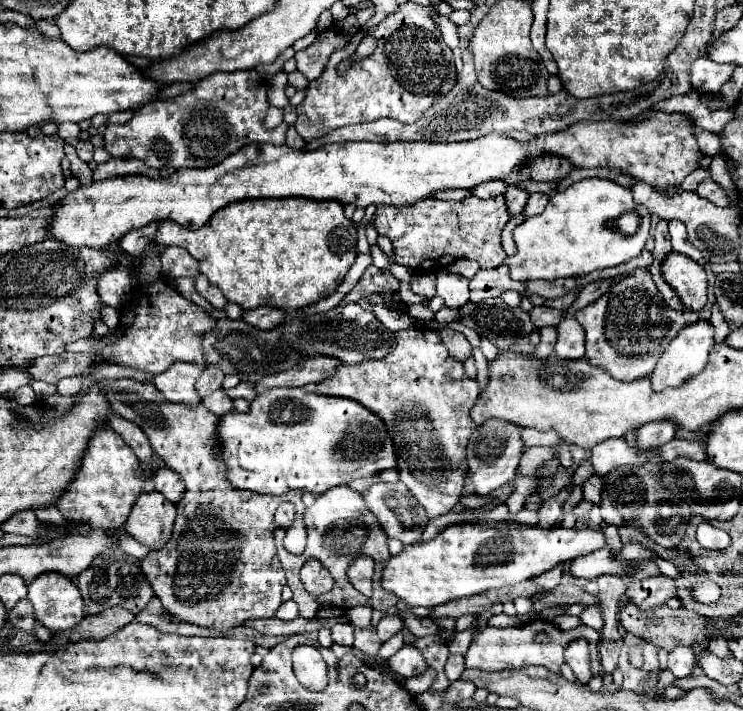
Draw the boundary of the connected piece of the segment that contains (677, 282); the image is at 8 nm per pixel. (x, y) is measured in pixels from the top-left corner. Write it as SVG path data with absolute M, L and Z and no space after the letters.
M671 253L669 259L665 259L663 273L665 273L665 279L669 281L669 285L681 297L685 309L701 311L705 307L707 287L709 287L707 273L697 261L689 259L681 253Z

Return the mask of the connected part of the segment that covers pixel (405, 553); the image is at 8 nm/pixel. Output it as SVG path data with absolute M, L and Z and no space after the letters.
M501 523L495 527L451 525L431 541L403 545L401 553L387 561L381 587L409 607L437 607L487 589L517 585L549 571L553 565L593 553L605 545L607 539L601 529L539 529L517 523Z

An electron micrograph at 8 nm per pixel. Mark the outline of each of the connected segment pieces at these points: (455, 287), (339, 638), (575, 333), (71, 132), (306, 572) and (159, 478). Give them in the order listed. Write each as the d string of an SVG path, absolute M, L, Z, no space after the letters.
M439 273L437 295L445 299L447 307L461 307L469 299L469 279L453 273Z
M335 627L335 629L333 629L333 637L335 637L335 643L351 645L351 641L353 641L351 627Z
M563 319L557 325L557 343L555 343L555 353L561 359L581 359L585 357L585 331L583 327L573 319Z
M61 123L59 125L59 137L69 143L69 145L77 145L79 143L79 125L77 123Z
M309 561L309 563L303 565L301 581L303 581L305 589L313 595L325 593L333 587L333 579L331 579L329 571L323 569L323 565L319 565L319 561Z
M159 469L151 477L151 481L153 481L155 489L173 503L177 503L181 499L181 495L185 493L185 481L181 481L181 477L171 469Z

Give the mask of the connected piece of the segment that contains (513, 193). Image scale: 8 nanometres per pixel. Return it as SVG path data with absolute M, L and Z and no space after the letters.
M507 185L505 197L507 197L507 203L509 203L509 213L511 215L519 215L525 209L529 193L523 187L519 187L519 185Z

